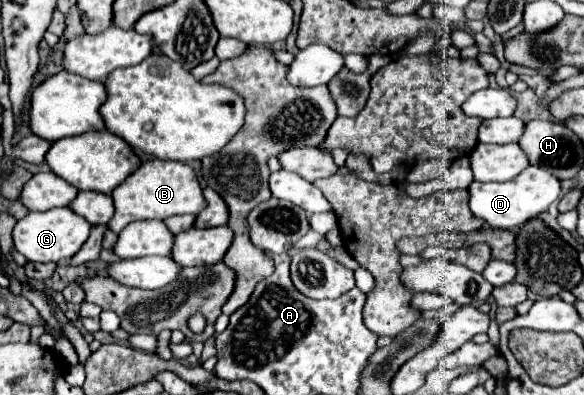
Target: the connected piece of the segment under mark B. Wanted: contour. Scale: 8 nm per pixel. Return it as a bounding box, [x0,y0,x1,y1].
[108,158,206,234]

